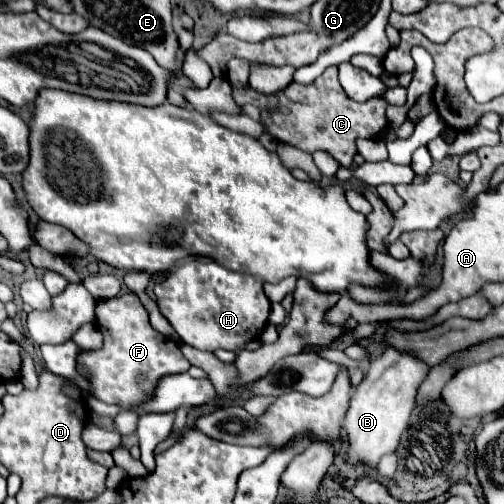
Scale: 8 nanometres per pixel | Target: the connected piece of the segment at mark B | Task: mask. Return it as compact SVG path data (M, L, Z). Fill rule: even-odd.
M387 345L375 361L371 361L371 367L355 389L345 415L345 431L349 439L347 461L351 465L365 463L369 467L375 467L385 453L393 453L393 449L397 449L399 437L407 427L411 411L415 407L417 385L425 381L429 369L431 367L413 353L399 351L391 345Z

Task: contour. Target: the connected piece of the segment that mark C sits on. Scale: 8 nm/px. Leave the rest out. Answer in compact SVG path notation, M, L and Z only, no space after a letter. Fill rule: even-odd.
M327 67L323 71L323 75L319 75L309 85L291 83L285 89L281 89L281 93L275 93L275 95L257 93L255 89L249 89L249 85L243 85L243 87L231 85L231 89L233 89L233 99L239 107L245 103L251 103L261 109L261 119L277 141L289 143L305 153L327 151L343 167L353 165L353 157L357 153L355 141L359 137L361 139L379 139L381 137L379 133L383 133L389 125L389 121L385 117L387 101L381 97L373 97L371 101L365 101L365 103L351 101L337 81L337 67ZM275 105L281 105L281 107L285 105L289 109L289 115L263 113L263 107L275 107Z

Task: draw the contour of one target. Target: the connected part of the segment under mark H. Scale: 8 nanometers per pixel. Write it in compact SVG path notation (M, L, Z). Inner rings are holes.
M195 257L181 261L155 285L155 299L159 311L173 325L181 341L201 351L227 349L239 353L249 341L261 337L271 311L261 281L247 273L235 273L219 263L205 263Z

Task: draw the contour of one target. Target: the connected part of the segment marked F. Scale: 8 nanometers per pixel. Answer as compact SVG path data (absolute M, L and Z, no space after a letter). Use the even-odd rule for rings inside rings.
M127 293L109 301L101 301L97 305L97 321L107 341L99 351L81 353L77 361L91 371L89 383L93 387L93 395L103 403L115 403L123 409L131 409L151 397L161 377L185 373L189 369L179 345L149 325L149 313L137 295Z

